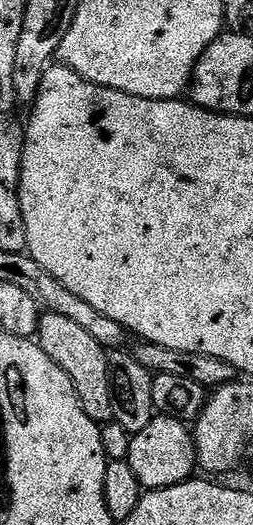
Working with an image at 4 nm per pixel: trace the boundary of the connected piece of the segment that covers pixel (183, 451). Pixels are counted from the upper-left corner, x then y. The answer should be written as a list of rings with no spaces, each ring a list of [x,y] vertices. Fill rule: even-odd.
[[[156,414],[149,425],[145,425],[145,429],[132,434],[125,461],[133,473],[137,473],[137,481],[147,491],[160,491],[162,487],[186,483],[197,471],[192,428],[181,421],[173,421],[173,417]]]

